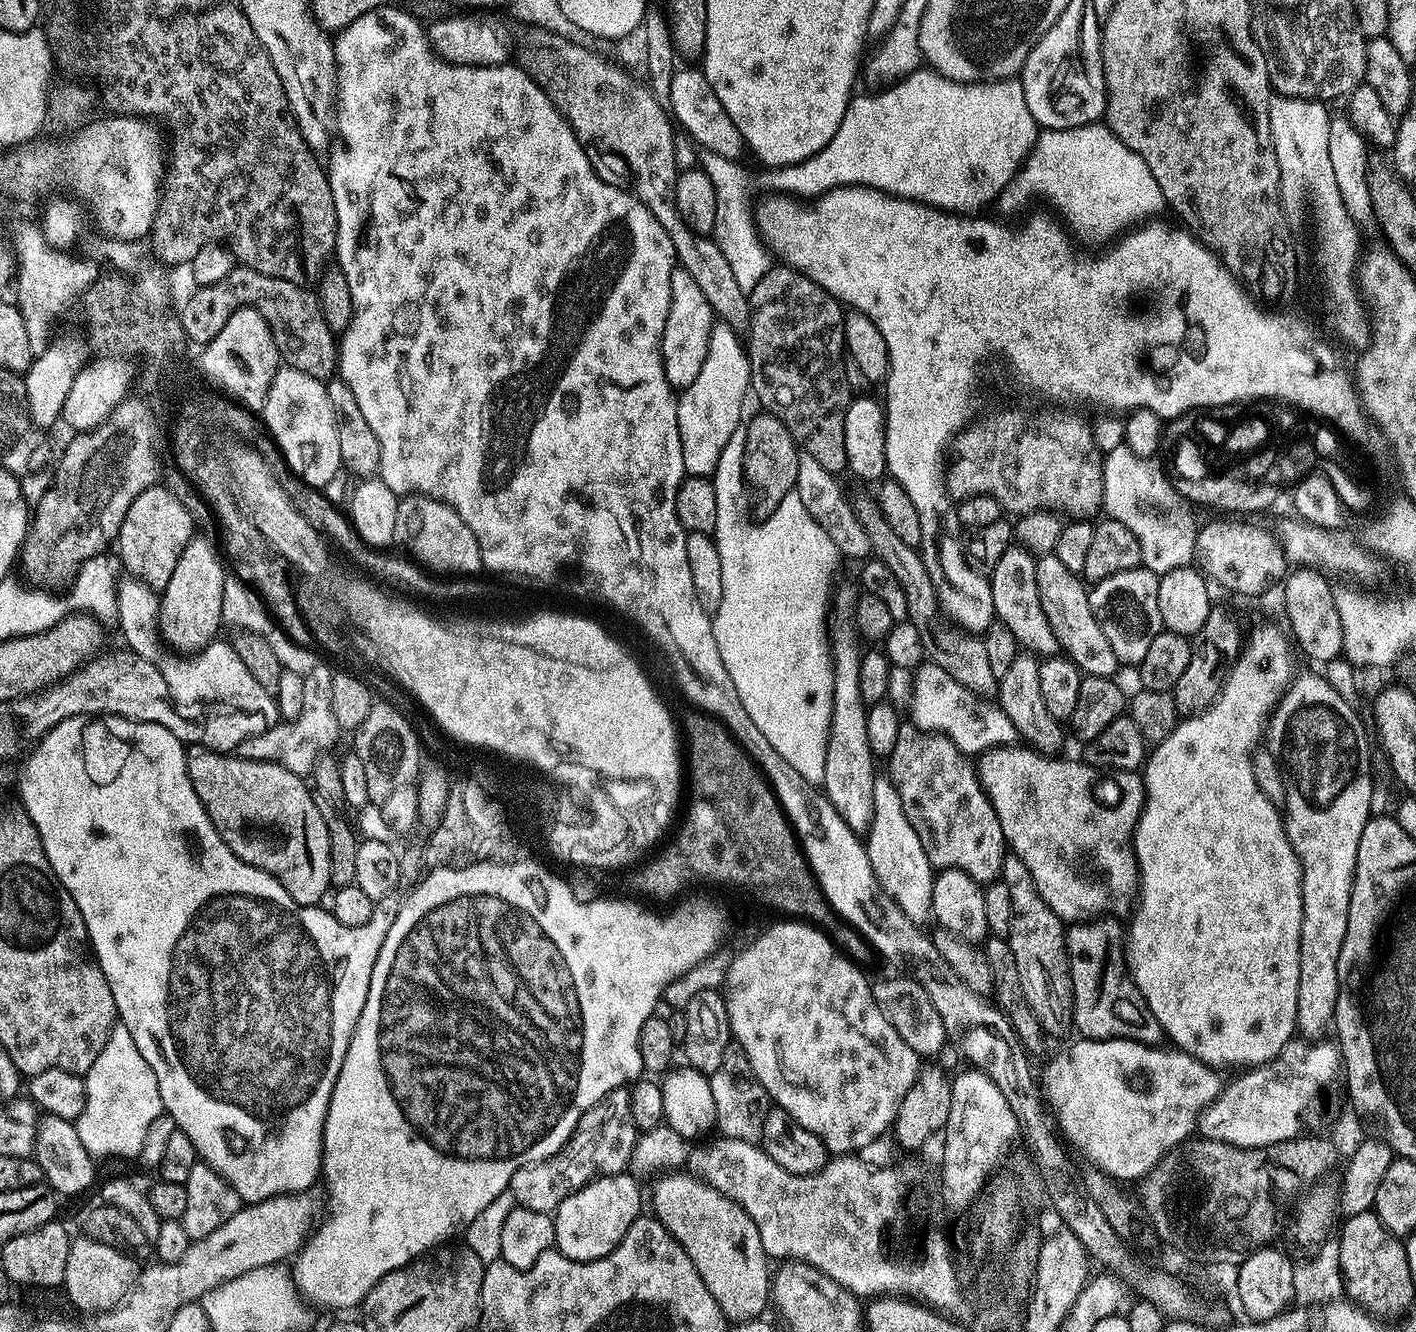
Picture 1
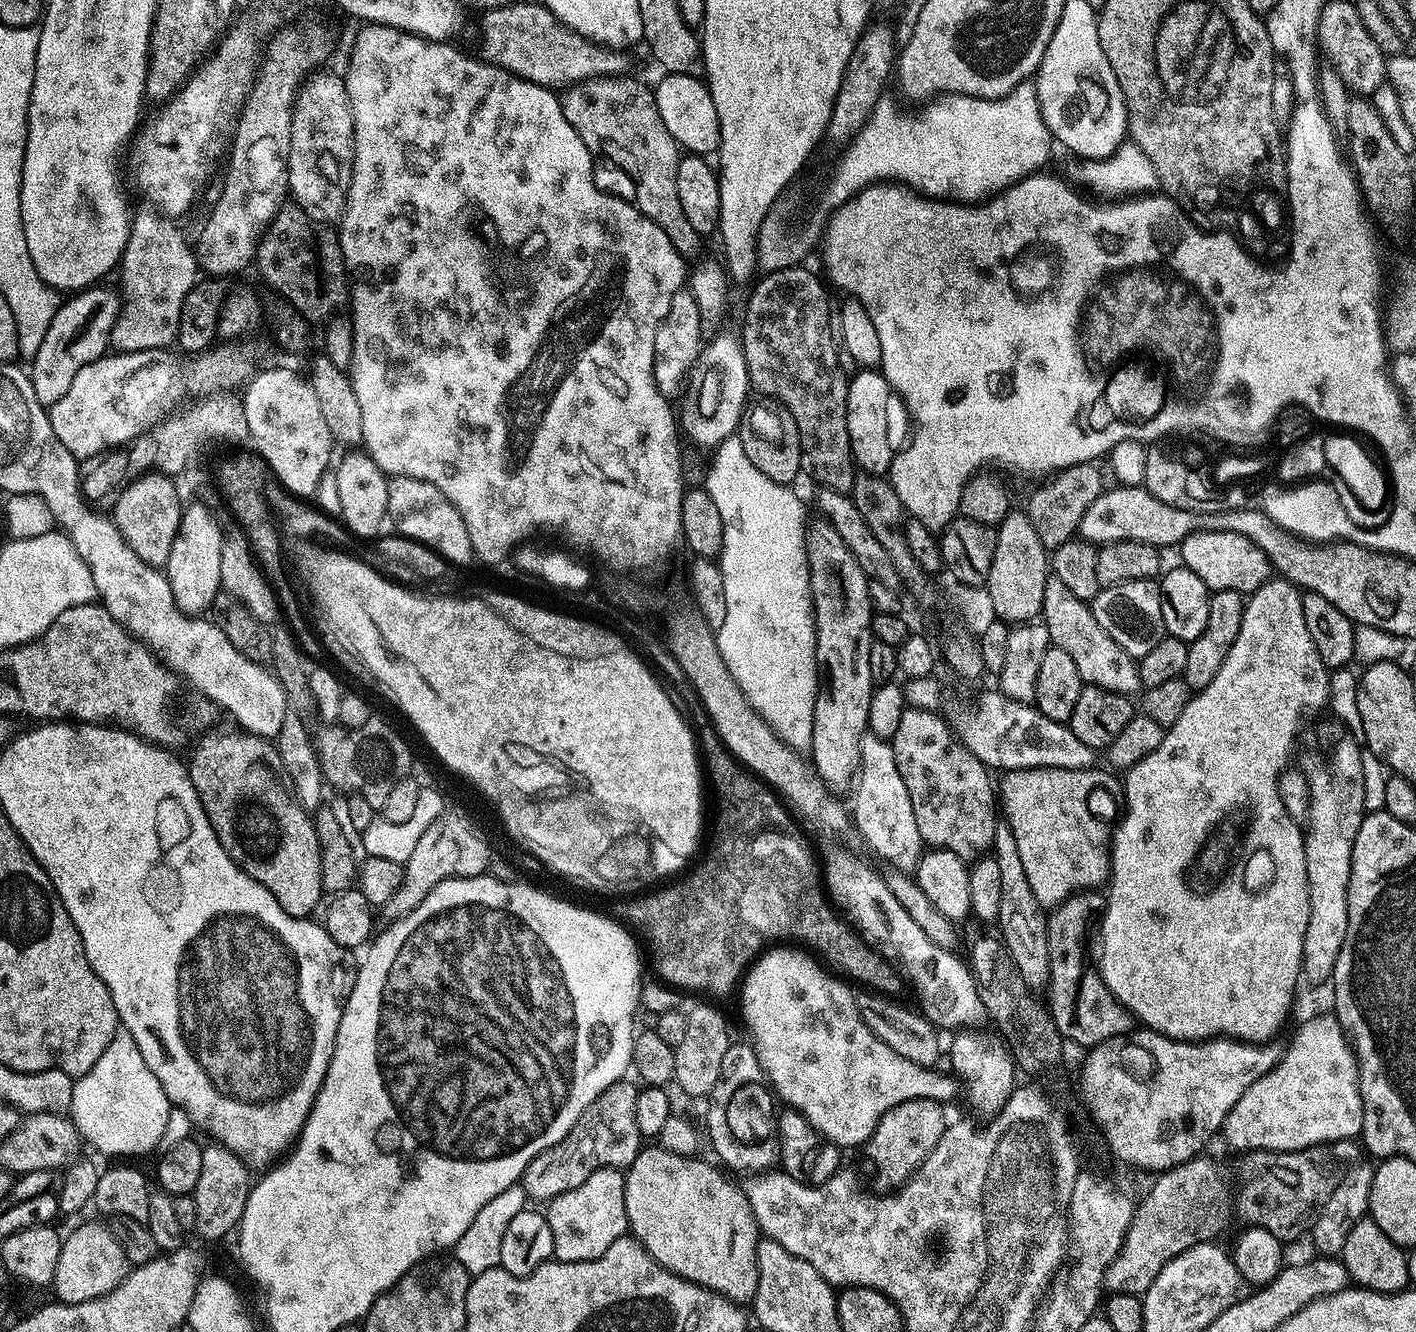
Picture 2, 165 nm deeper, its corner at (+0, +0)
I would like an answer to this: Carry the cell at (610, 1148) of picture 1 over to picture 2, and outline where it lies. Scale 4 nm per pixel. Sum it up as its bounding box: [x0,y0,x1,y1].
[522,1079,642,1202]

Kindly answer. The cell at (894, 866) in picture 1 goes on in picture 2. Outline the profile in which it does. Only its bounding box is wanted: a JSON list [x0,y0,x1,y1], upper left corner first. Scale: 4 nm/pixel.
[850,734,922,870]

